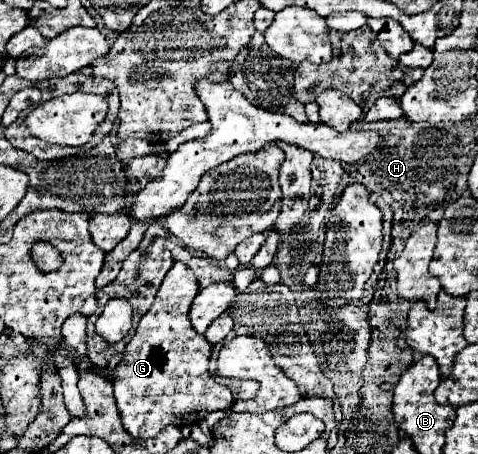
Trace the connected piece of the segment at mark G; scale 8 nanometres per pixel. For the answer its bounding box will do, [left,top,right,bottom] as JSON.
[114,263,232,437]

